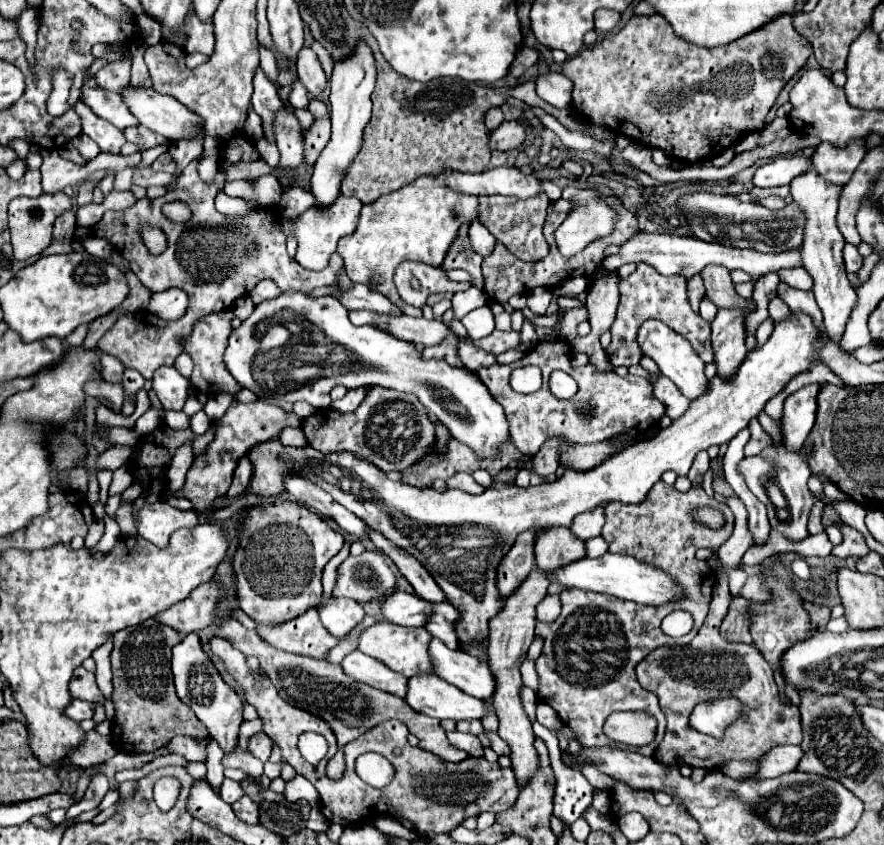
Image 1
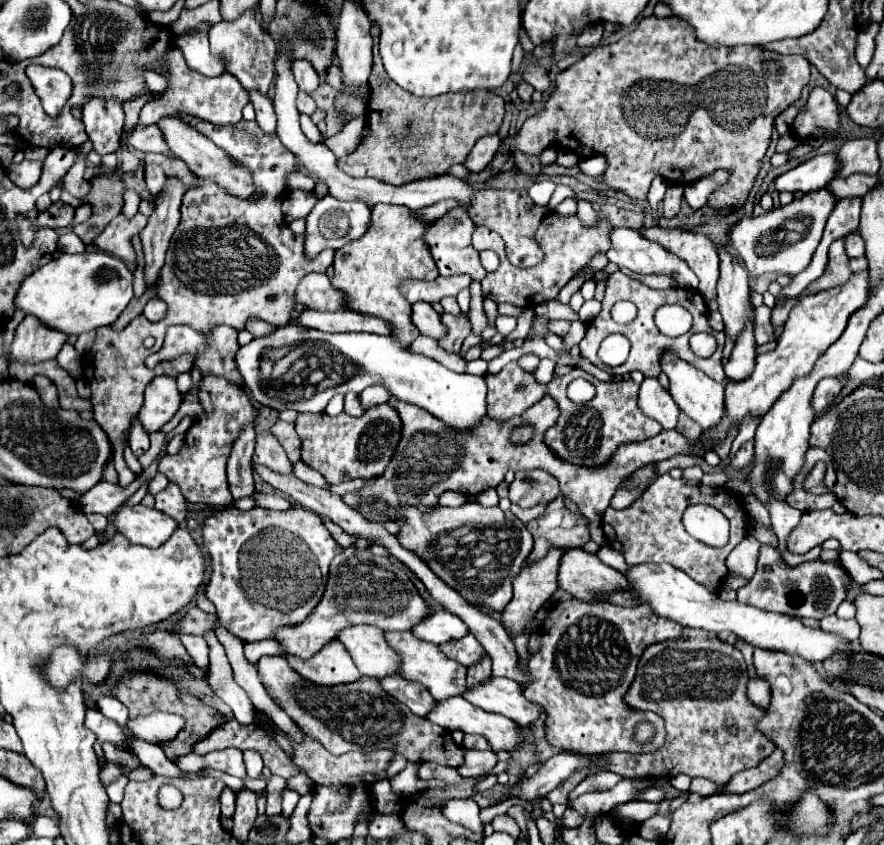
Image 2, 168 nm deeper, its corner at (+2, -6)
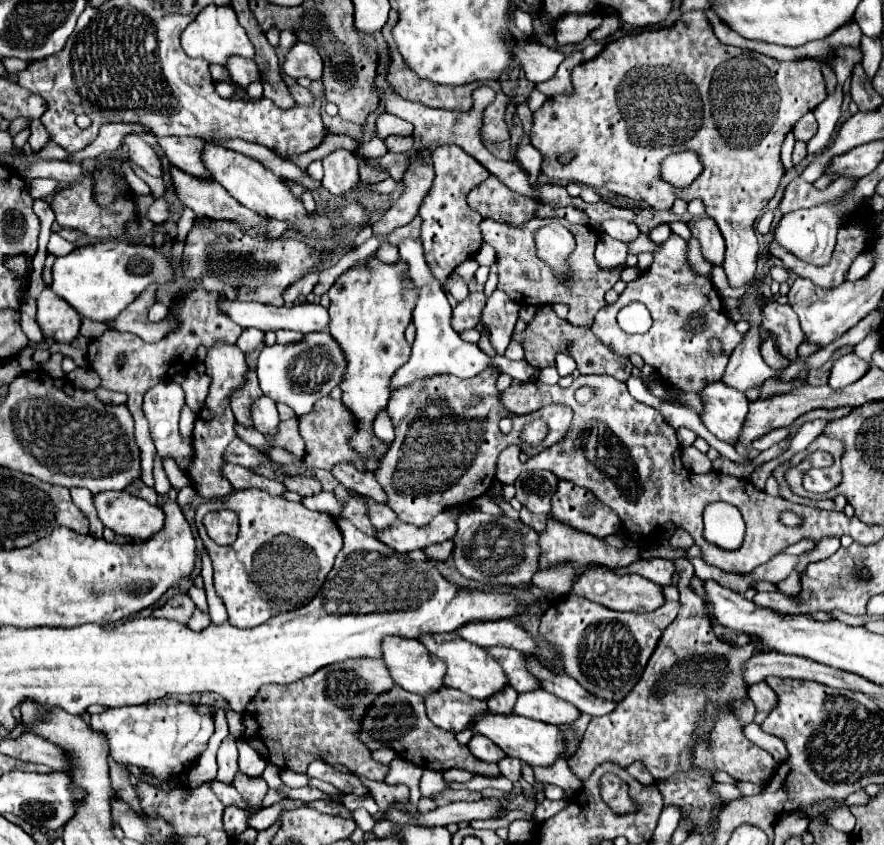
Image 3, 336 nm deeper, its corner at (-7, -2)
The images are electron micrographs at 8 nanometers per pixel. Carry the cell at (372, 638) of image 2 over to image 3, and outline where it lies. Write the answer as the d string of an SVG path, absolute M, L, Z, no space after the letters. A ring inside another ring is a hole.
M390 636L384 640L382 650L384 650L384 662L386 662L392 678L404 690L420 694L420 696L428 696L430 692L438 692L444 688L446 664L442 660L438 660L434 654L430 654L428 648L422 646L422 642L400 638L400 636Z

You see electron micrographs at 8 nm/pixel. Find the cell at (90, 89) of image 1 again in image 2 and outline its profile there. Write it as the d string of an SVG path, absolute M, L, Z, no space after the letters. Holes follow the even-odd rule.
M137 122L131 132L123 132L123 138L125 138L125 144L133 146L135 150L159 152L159 154L167 154L167 156L171 154L159 128L155 128L155 126L145 126L145 124Z

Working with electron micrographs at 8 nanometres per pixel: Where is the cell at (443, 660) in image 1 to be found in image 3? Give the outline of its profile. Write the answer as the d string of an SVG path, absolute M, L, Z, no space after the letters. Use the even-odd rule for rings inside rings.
M532 690L526 694L518 694L518 702L514 706L514 714L526 716L532 720L542 720L546 724L562 726L572 724L580 712L570 702L546 692L546 690Z

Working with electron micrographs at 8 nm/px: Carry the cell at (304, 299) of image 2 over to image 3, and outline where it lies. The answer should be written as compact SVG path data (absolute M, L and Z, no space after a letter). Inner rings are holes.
M319 272L307 273L302 276L302 280L296 280L286 292L284 292L284 300L294 303L301 296L307 296L314 290L316 282L319 280Z

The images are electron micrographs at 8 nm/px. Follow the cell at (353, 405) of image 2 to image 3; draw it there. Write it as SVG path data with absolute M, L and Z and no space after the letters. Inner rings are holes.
M386 410L376 416L376 420L374 420L374 434L376 434L380 440L384 440L386 444L390 444L390 442L394 440L394 426L392 426L392 420L390 420L390 416L388 416Z

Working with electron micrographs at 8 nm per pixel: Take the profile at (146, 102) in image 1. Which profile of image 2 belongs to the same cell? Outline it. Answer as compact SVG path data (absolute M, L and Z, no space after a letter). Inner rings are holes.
M163 116L157 122L157 128L161 128L161 134L165 136L165 142L169 144L169 150L177 158L181 158L193 174L203 176L203 178L211 178L213 182L223 186L233 196L239 196L239 198L253 196L253 180L251 180L249 170L239 166L239 164L233 164L229 160L229 156L225 152L221 152L221 148L217 148L205 134L197 132L197 128L193 128L189 122L181 120L177 116Z

